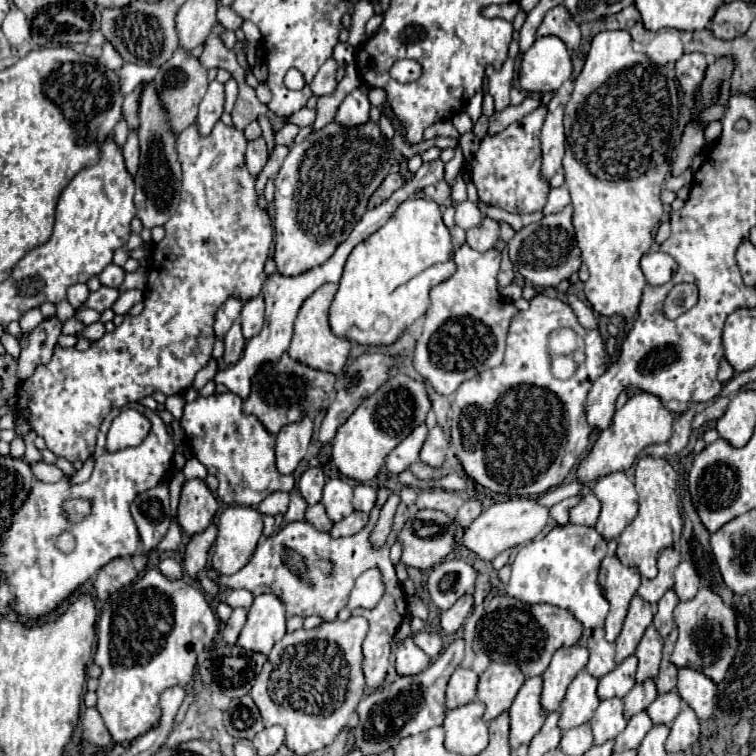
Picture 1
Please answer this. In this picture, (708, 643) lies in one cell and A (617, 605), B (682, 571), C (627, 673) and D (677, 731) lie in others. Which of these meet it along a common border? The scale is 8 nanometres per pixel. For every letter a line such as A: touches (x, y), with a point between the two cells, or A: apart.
A: apart
B: touches (693, 597)
C: apart
D: apart

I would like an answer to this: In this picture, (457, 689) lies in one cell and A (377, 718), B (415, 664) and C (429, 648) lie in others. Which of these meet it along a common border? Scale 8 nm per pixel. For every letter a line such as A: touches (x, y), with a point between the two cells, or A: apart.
A: touches (446, 687)
B: apart
C: apart

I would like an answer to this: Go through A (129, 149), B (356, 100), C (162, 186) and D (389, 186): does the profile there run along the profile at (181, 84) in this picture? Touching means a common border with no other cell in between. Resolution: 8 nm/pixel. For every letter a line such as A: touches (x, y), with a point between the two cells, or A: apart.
A: apart
B: apart
C: touches (165, 108)
D: apart

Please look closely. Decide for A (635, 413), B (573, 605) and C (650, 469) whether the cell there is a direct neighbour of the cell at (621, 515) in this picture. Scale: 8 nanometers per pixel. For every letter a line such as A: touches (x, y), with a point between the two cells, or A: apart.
A: touches (607, 474)
B: touches (600, 534)
C: touches (637, 509)

